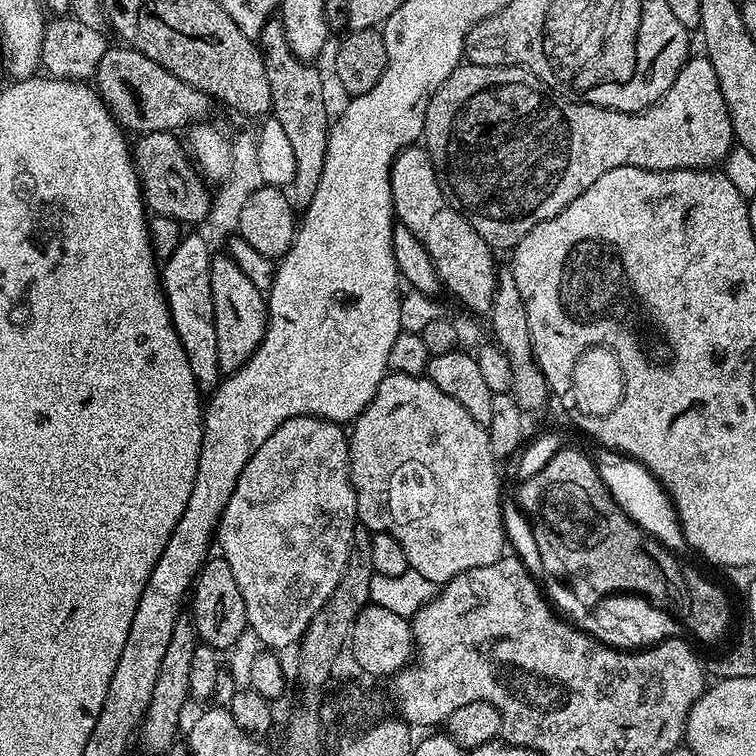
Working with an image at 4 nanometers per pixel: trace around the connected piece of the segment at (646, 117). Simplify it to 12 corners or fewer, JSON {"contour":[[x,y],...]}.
{"contour":[[707,55],[643,112],[464,62],[422,144],[511,250],[602,174],[715,169],[734,135]]}

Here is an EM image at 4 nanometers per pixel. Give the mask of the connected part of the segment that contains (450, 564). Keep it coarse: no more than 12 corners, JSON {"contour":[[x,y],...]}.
{"contour":[[392,372],[350,428],[356,515],[443,586],[505,555],[488,430]]}

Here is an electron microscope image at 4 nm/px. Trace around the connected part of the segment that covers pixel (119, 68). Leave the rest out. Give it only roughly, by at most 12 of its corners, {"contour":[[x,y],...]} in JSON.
{"contour":[[109,47],[94,75],[121,128],[176,132],[212,97],[154,58]]}

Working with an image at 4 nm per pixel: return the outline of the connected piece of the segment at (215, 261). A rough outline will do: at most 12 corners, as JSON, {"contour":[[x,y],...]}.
{"contour":[[226,254],[210,290],[221,373],[237,372],[268,329],[265,293]]}

